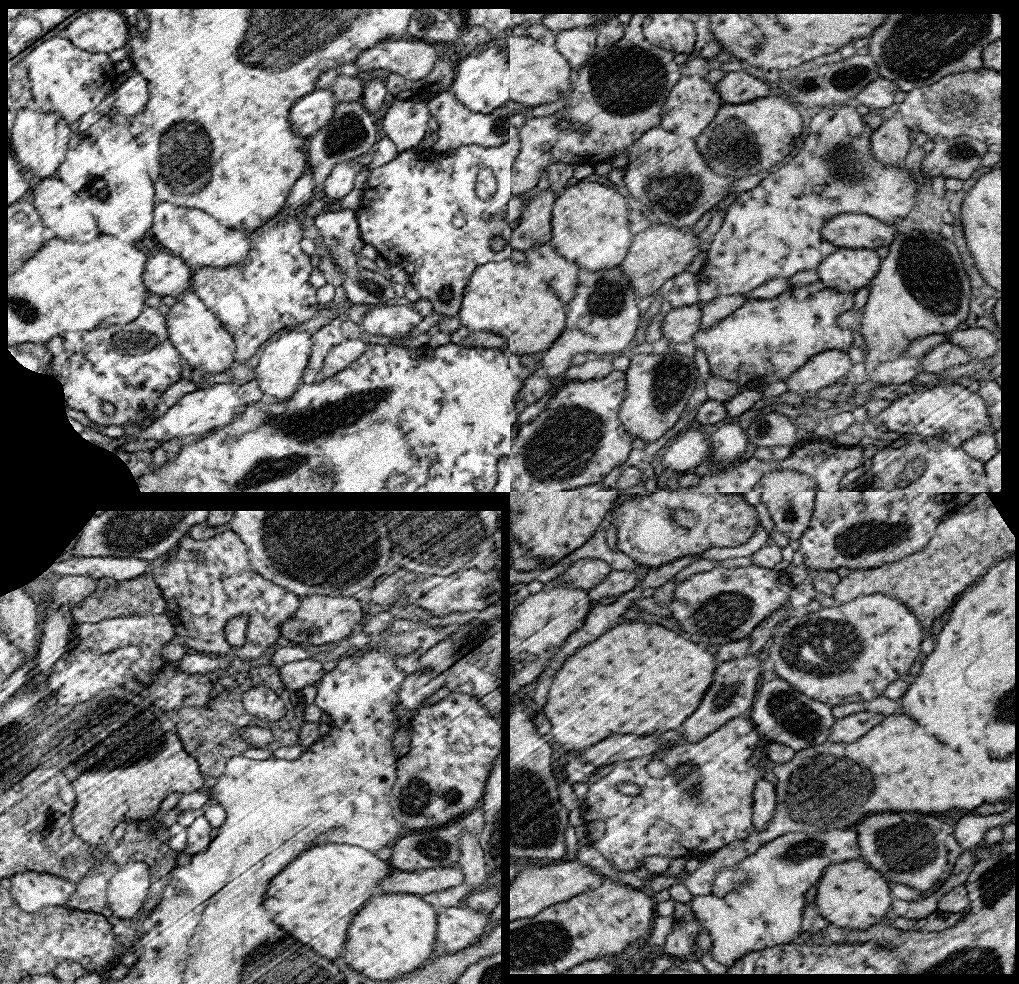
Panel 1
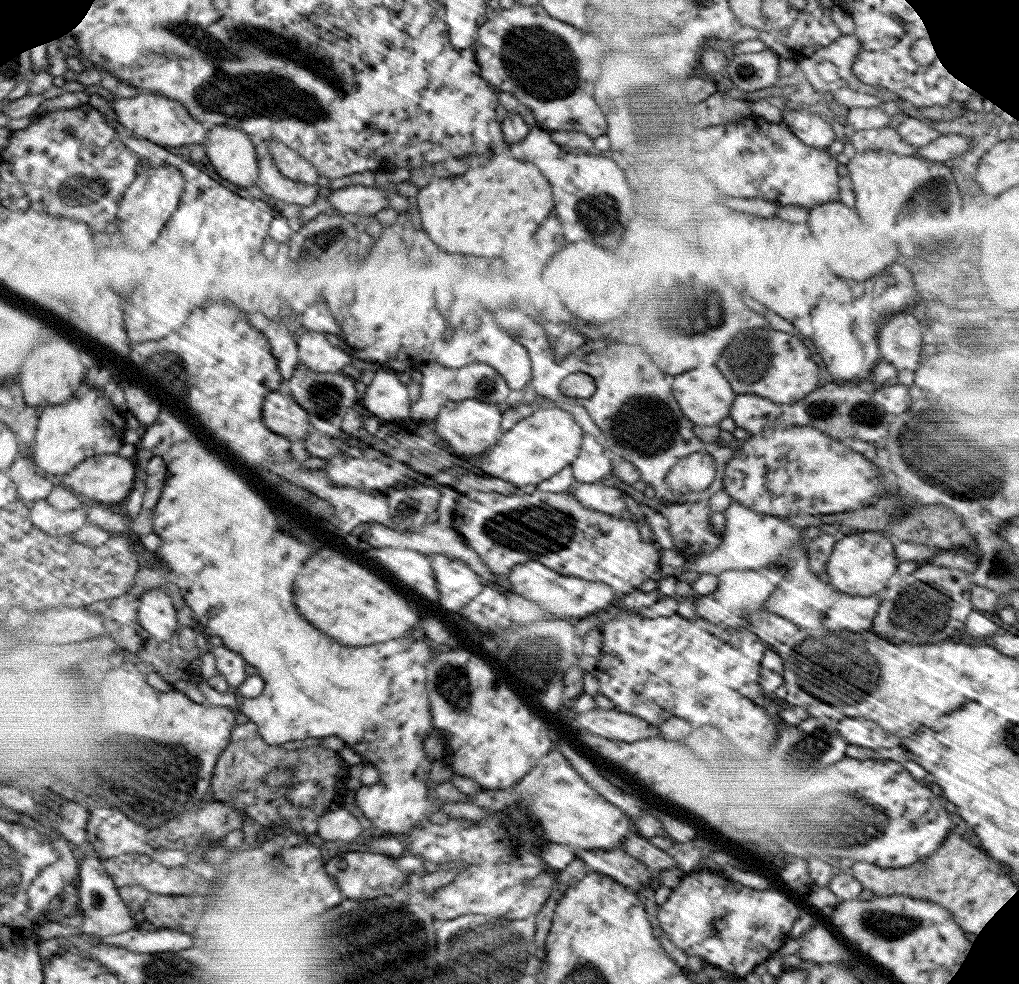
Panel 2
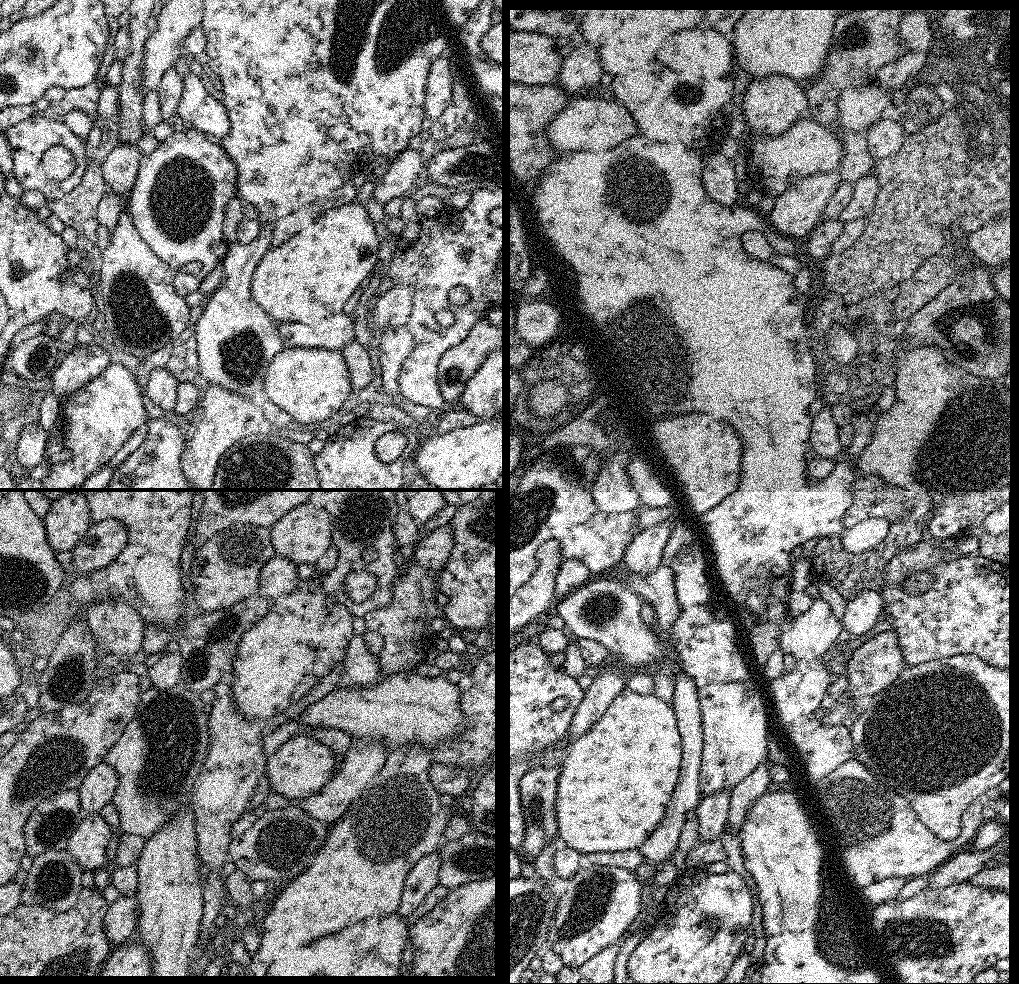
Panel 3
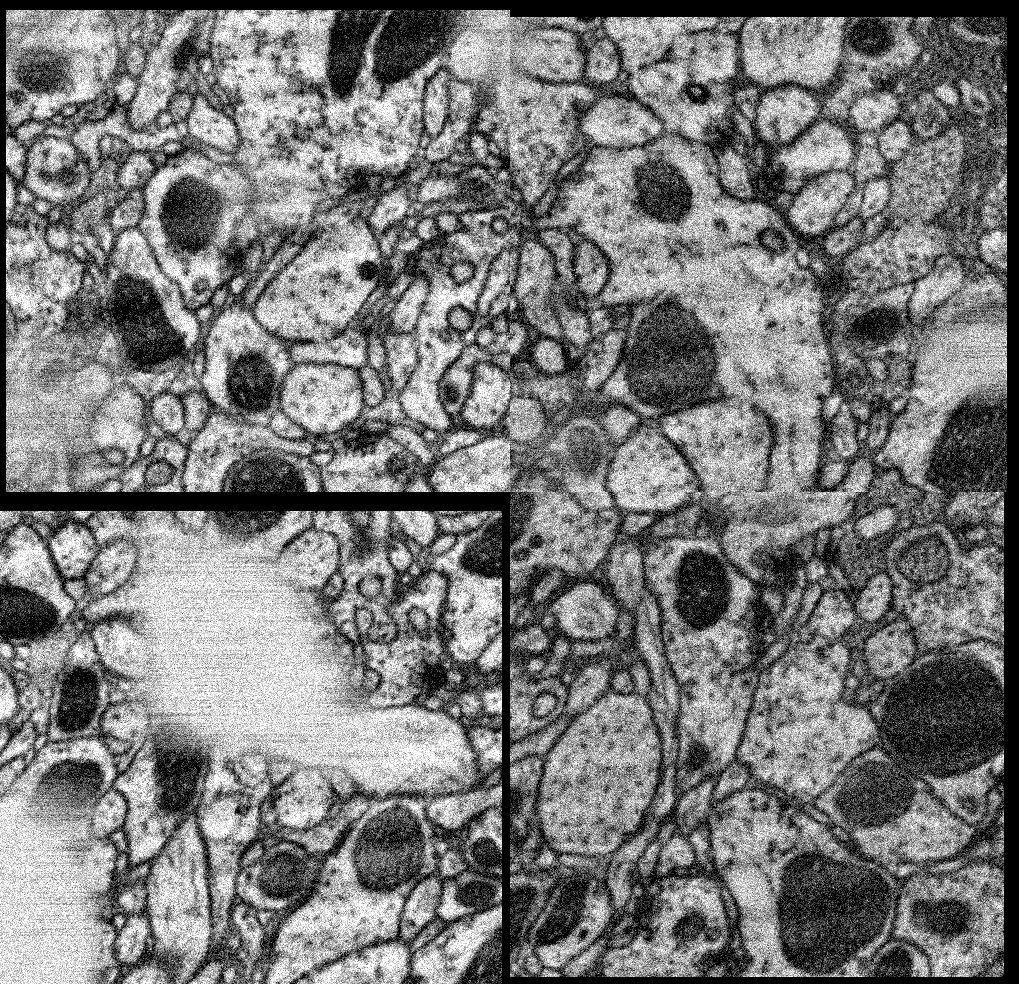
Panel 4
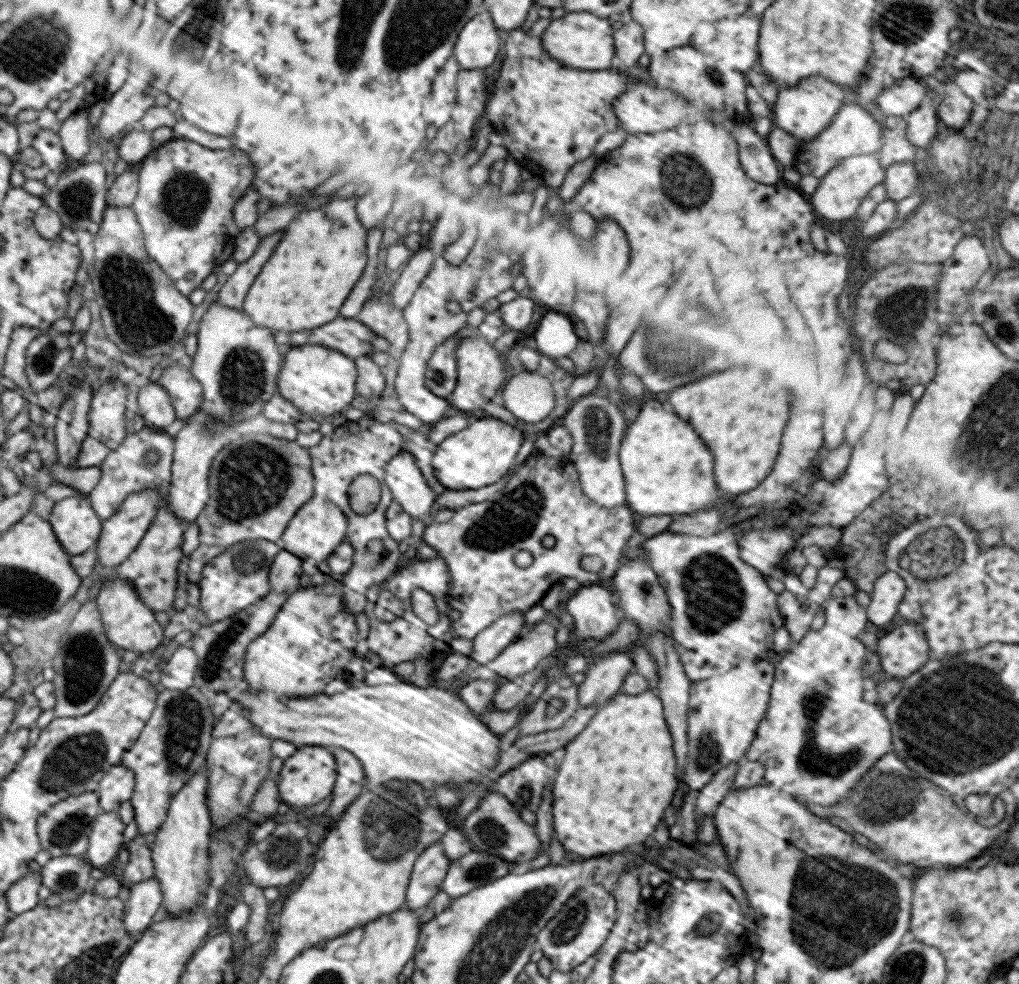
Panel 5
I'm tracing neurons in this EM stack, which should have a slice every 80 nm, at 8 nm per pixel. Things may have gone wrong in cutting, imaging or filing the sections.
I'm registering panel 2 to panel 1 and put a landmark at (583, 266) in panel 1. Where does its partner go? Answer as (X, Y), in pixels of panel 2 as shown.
(576, 244)

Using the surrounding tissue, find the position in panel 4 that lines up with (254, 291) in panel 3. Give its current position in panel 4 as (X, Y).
(257, 309)

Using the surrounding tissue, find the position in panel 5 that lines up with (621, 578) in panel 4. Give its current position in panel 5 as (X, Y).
(630, 581)

